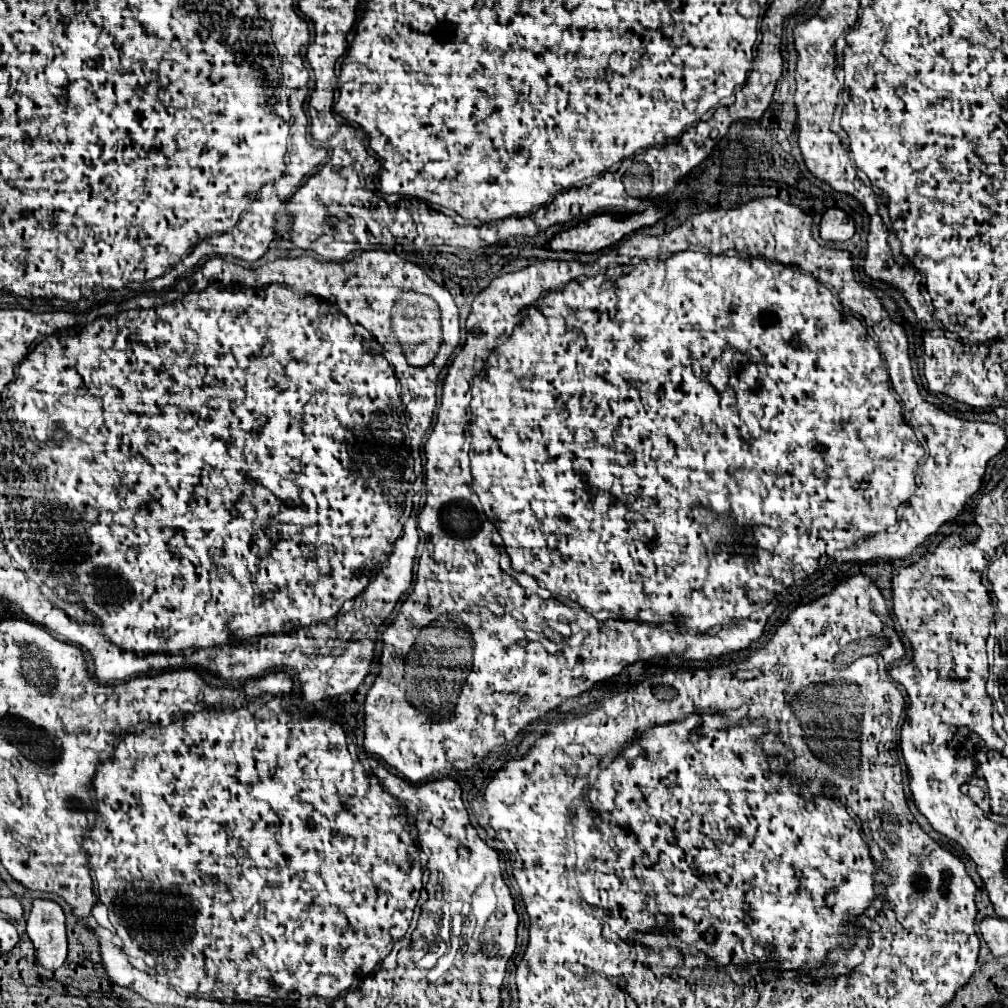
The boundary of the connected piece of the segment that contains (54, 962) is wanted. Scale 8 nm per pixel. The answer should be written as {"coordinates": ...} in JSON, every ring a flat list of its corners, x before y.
{"coordinates":[[33,900,31,916,27,918,27,936,31,936,37,962,43,968,57,970,59,966,63,966,63,962,67,958,67,934,65,934,65,914,63,914,63,910,57,902,53,902,53,900]]}

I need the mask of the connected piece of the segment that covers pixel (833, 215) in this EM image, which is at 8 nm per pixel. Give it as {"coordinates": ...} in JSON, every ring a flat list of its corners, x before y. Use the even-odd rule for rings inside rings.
{"coordinates":[[829,208,823,212,819,222,819,236,823,240,833,242,845,242,855,234,853,220,839,208]]}

